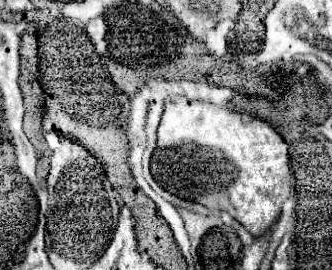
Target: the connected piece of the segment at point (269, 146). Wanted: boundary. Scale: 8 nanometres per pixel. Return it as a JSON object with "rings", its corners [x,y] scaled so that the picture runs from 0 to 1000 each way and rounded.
{"rings":[[[542,352],[494,389],[458,648],[518,722],[687,781],[765,878],[813,856],[886,693],[867,537],[813,456]]]}

